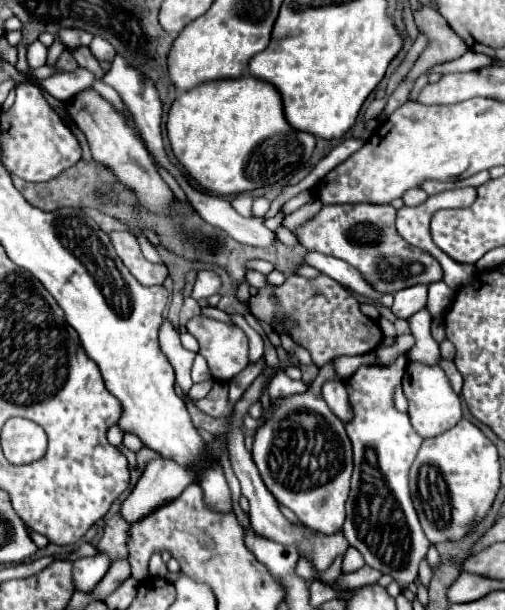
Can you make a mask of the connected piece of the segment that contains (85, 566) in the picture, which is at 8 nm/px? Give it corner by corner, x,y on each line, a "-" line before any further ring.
97,553
93,557
77,559
73,563
73,585
75,585
75,591
91,593
95,589
95,585
99,583
99,579
103,579
103,575
107,573
109,565
111,565
111,559
109,559
107,553

